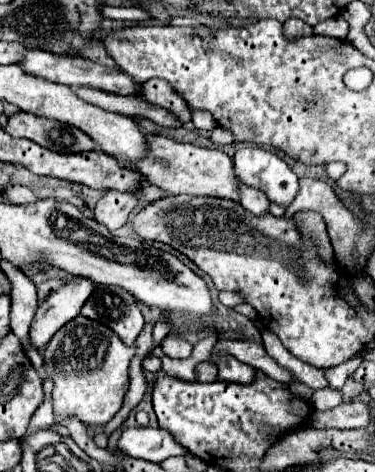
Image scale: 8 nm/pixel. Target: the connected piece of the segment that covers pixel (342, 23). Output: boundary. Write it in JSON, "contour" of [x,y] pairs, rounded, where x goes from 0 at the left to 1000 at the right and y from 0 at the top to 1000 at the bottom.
{"contour":[[[888,34],[888,38],[872,38],[867,47],[851,47],[840,59],[835,59],[840,72],[861,72],[861,76],[883,76],[883,81],[904,81],[904,85],[920,85],[925,81],[925,68],[931,68],[931,51],[915,34]]]}

